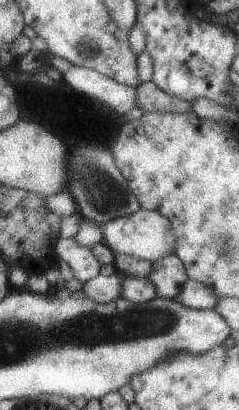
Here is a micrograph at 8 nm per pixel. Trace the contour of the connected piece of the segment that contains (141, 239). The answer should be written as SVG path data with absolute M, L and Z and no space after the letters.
M140 208L139 211L131 215L121 216L112 219L107 223L99 224L99 229L103 231L104 243L112 249L114 254L131 255L137 258L149 260L152 263L175 254L177 237L173 227L164 215L159 215L159 211Z

